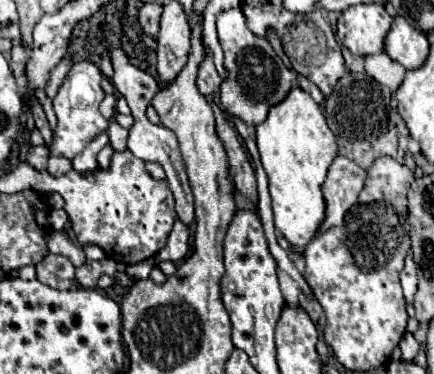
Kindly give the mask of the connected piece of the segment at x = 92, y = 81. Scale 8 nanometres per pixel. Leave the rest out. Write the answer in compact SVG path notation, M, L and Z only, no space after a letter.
M83 60L83 62L75 62L67 80L63 82L63 86L59 88L57 96L53 98L53 106L55 106L55 114L57 114L57 130L55 130L55 142L51 144L51 154L57 156L67 156L73 158L77 156L97 134L105 132L109 122L101 116L99 112L99 104L105 96L103 88L101 88L101 70L91 62L91 60Z

